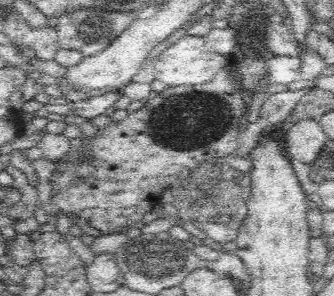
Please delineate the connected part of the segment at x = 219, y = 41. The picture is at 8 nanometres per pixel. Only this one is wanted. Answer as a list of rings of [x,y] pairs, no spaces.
[[[232,27],[215,28],[204,38],[186,33],[153,60],[153,76],[155,80],[167,85],[167,88],[209,84],[228,65],[228,59],[231,59],[236,47],[238,41]]]

